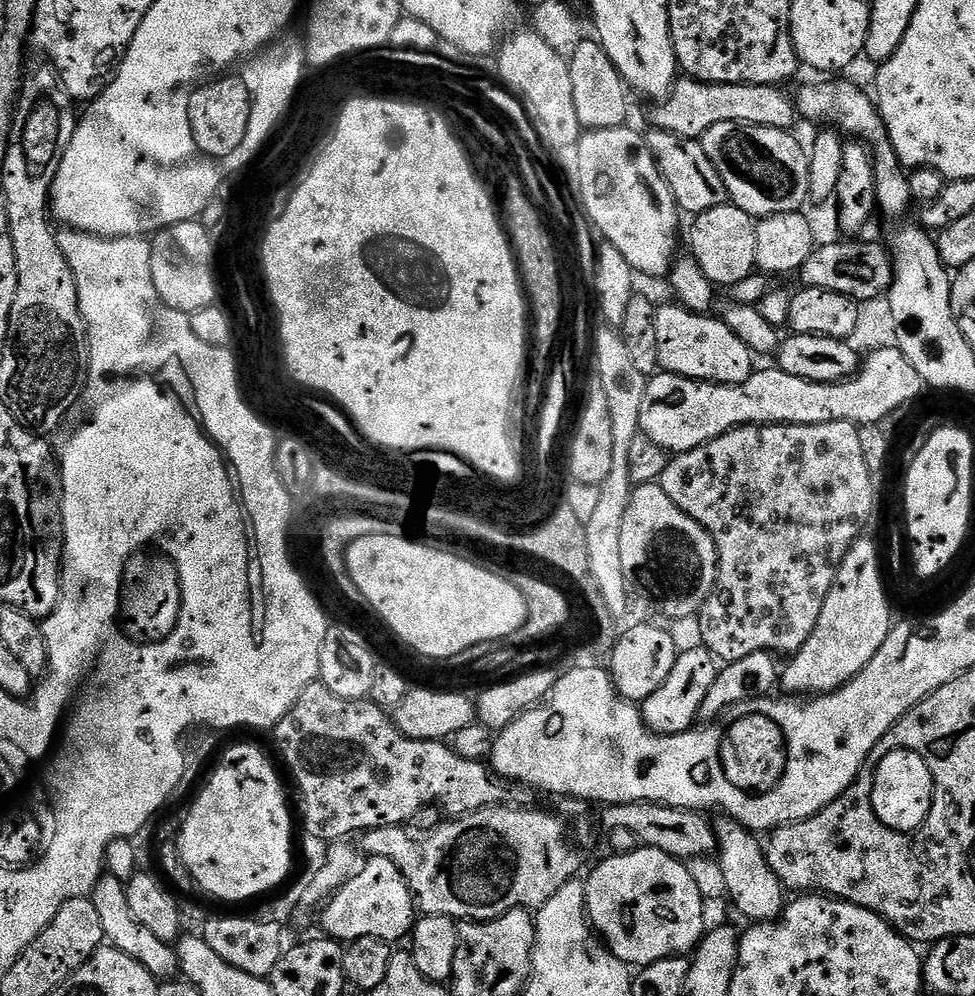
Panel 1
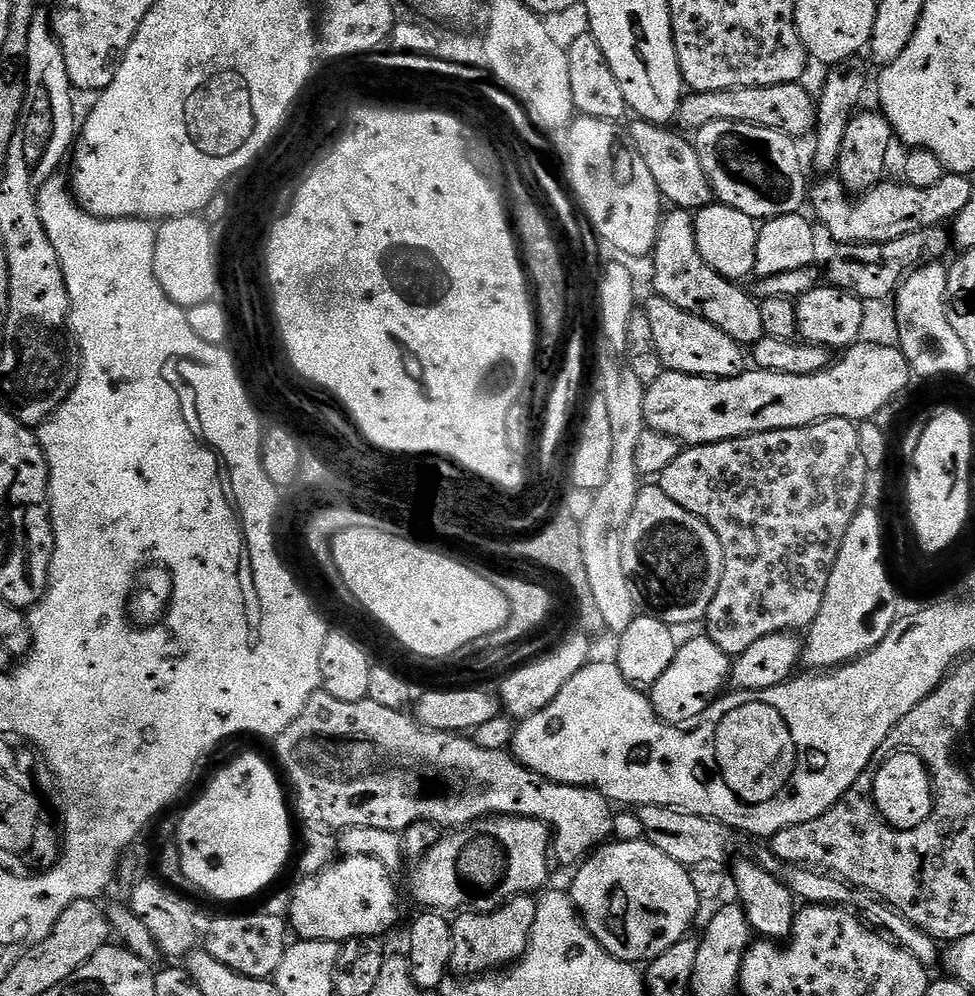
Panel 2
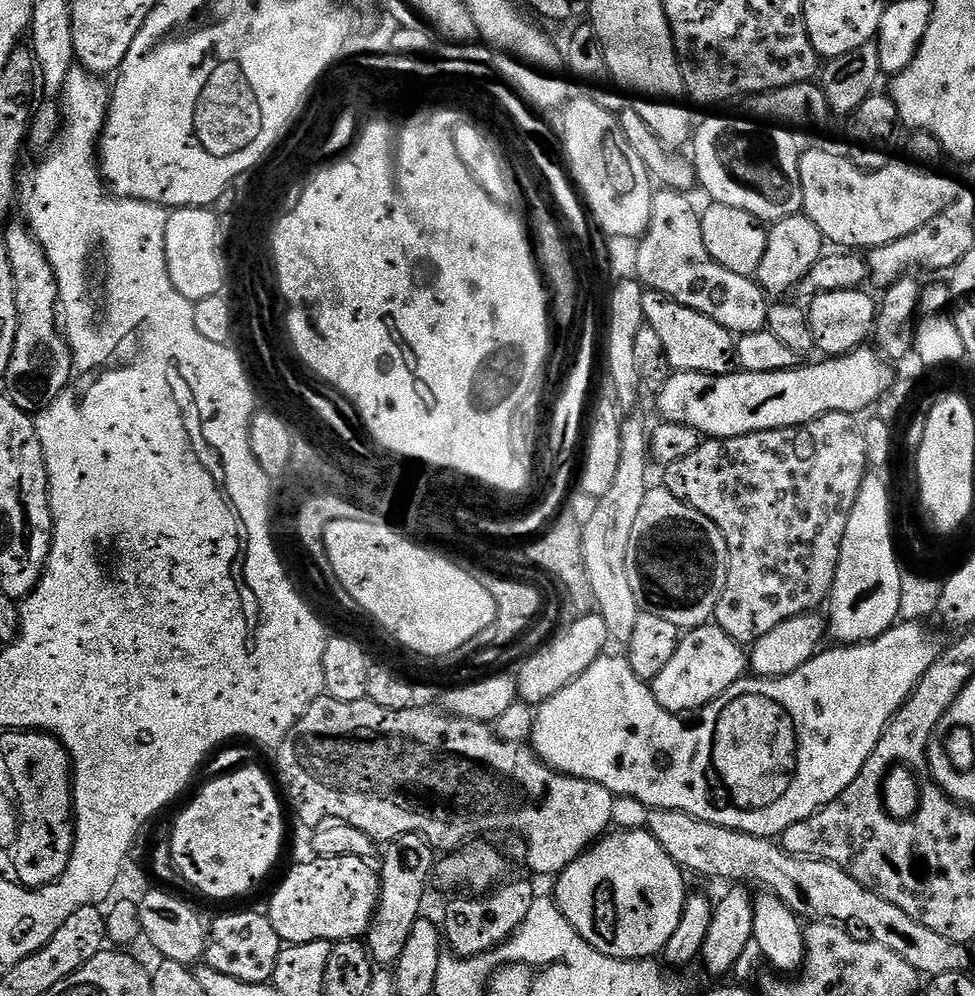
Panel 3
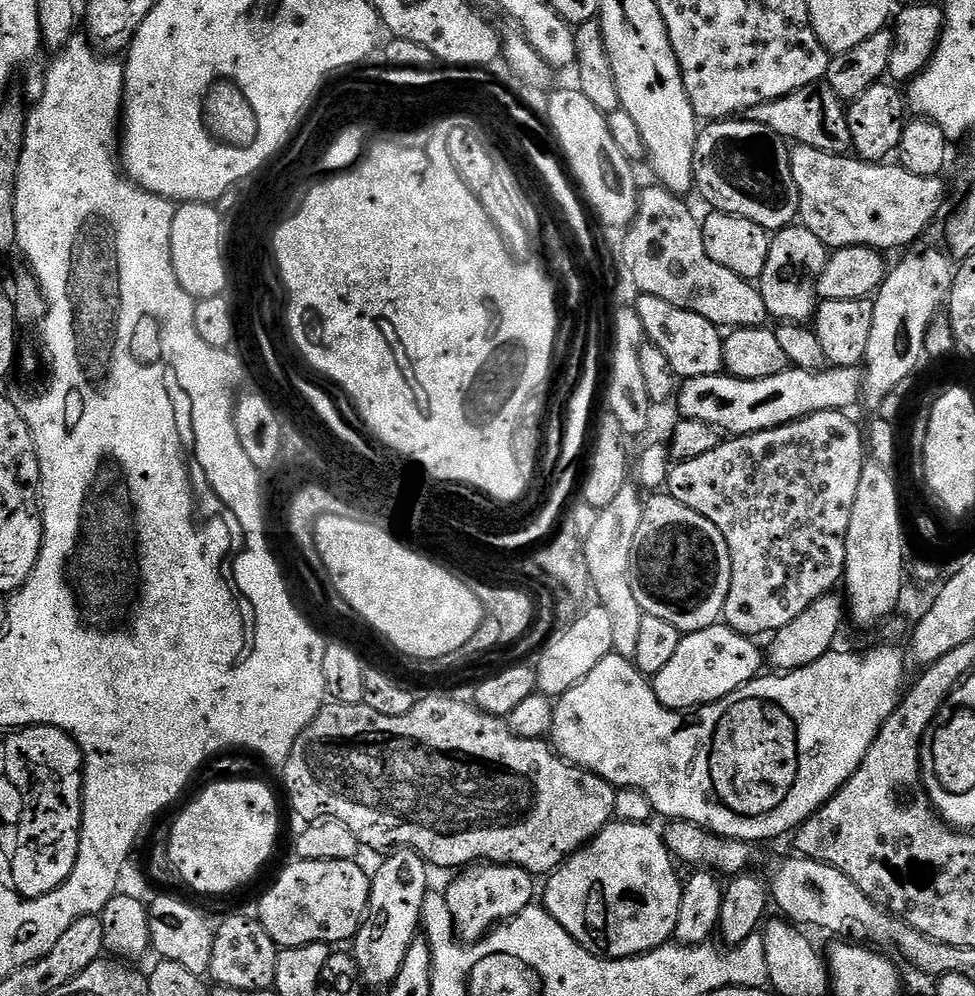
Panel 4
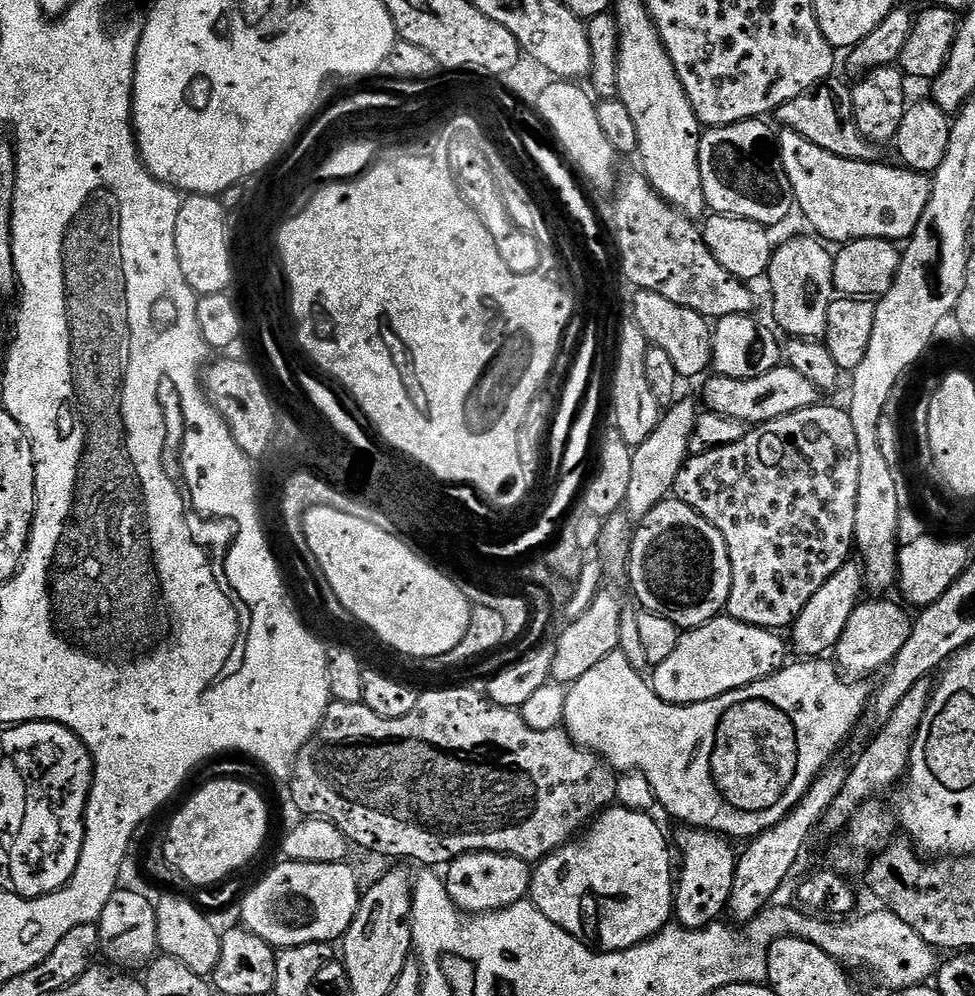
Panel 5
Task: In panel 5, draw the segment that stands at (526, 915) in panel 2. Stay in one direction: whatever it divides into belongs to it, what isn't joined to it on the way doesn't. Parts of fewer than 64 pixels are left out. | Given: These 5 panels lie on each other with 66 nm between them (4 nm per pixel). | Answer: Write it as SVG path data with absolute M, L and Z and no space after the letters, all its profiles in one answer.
M467 852L447 865L442 879L454 906L462 912L479 914L482 912L498 912L502 908L514 906L520 900L529 899L532 886L533 865L529 861L511 856L505 852Z

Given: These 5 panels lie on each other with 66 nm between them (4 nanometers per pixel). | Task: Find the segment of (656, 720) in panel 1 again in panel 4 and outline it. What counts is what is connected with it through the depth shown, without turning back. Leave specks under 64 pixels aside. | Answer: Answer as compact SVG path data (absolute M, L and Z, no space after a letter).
M723 622L706 630L681 635L678 650L674 650L674 658L670 658L670 662L666 662L666 666L662 666L662 670L658 670L651 677L650 683L658 702L662 702L662 706L667 708L695 710L726 698L726 694L734 694L734 690L738 690L743 684L749 684L761 675L763 668L760 667L766 664L765 653L756 644L759 643L753 637L738 634Z

